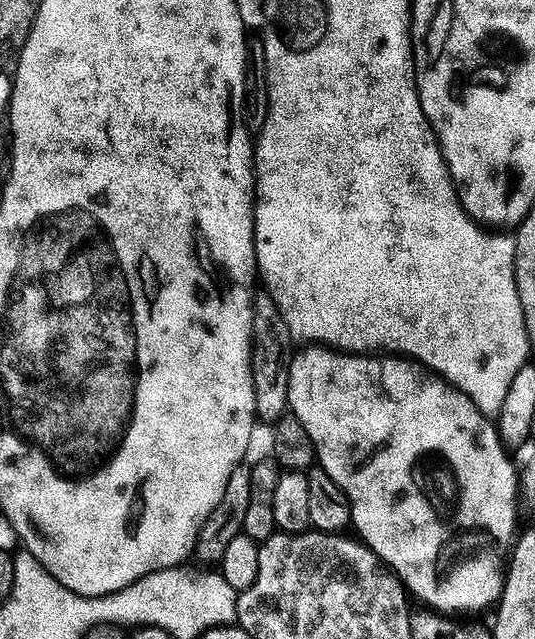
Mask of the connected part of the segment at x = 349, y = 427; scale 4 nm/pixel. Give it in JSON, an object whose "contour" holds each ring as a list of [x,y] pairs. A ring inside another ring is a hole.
{"contour":[[[311,343],[299,354],[296,352],[289,361],[289,411],[301,421],[306,434],[315,448],[315,458],[318,468],[323,469],[347,492],[351,501],[351,525],[354,532],[362,539],[368,549],[382,559],[384,565],[403,583],[412,598],[420,597],[423,605],[438,611],[443,615],[458,614],[458,609],[483,609],[486,605],[494,606],[503,595],[505,580],[501,570],[505,558],[513,545],[515,533],[515,505],[517,506],[517,465],[507,458],[508,450],[499,440],[499,430],[493,424],[492,418],[485,416],[468,397],[438,373],[434,373],[425,365],[406,355],[364,355],[348,353],[335,347],[324,347],[319,343]],[[455,529],[475,529],[467,533],[456,545],[451,545],[451,536]],[[475,553],[475,581],[443,581],[447,577],[447,565],[458,557],[471,557]]]}

